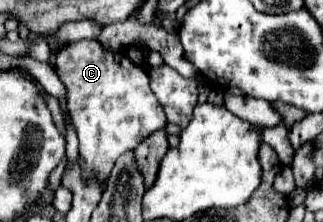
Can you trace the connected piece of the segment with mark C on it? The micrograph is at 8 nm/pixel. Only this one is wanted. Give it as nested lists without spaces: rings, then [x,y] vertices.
[[[98,40],[70,42],[58,52],[56,74],[66,86],[68,112],[80,138],[82,176],[98,174],[106,180],[120,154],[166,126],[166,114],[148,86],[148,70],[130,62],[124,50],[104,52]]]

